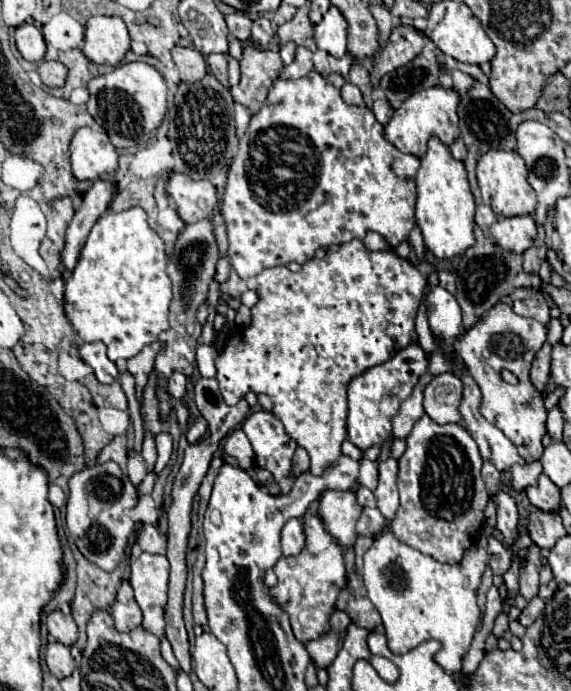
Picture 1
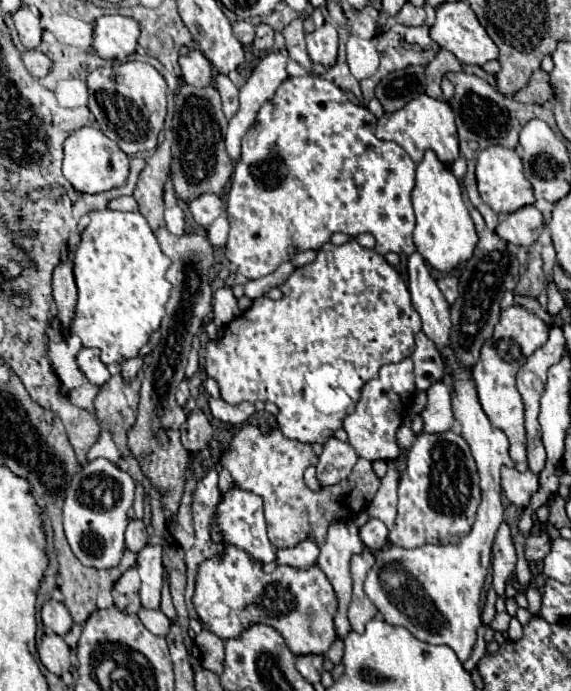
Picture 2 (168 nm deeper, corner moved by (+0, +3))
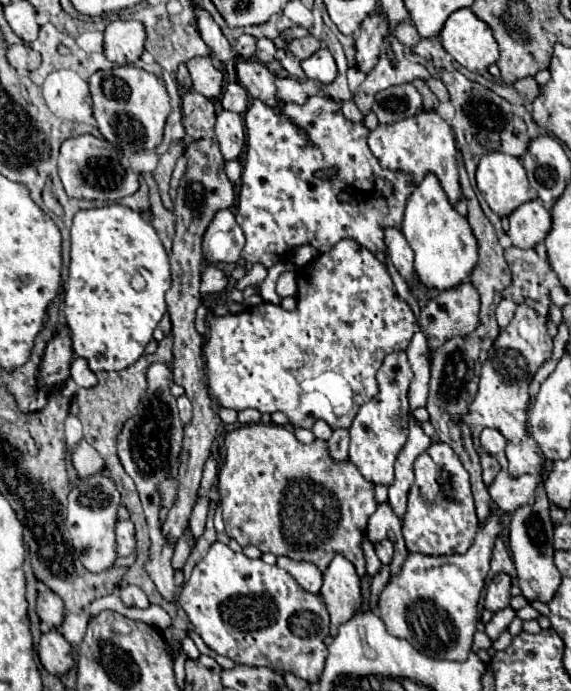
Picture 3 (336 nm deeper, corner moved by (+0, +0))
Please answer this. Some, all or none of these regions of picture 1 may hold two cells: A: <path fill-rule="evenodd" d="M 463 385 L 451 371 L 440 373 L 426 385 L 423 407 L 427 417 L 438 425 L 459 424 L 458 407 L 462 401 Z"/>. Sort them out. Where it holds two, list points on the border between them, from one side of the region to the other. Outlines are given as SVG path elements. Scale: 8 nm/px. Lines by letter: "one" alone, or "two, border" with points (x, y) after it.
A: one

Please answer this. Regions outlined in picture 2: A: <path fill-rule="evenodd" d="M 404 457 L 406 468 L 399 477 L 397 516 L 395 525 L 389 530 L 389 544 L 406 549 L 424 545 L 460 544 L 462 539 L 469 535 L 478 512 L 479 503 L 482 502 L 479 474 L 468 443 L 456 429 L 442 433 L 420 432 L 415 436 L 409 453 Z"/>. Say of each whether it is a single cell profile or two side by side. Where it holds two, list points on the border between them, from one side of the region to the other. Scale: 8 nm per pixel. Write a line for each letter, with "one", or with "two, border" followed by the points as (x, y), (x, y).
A: one

